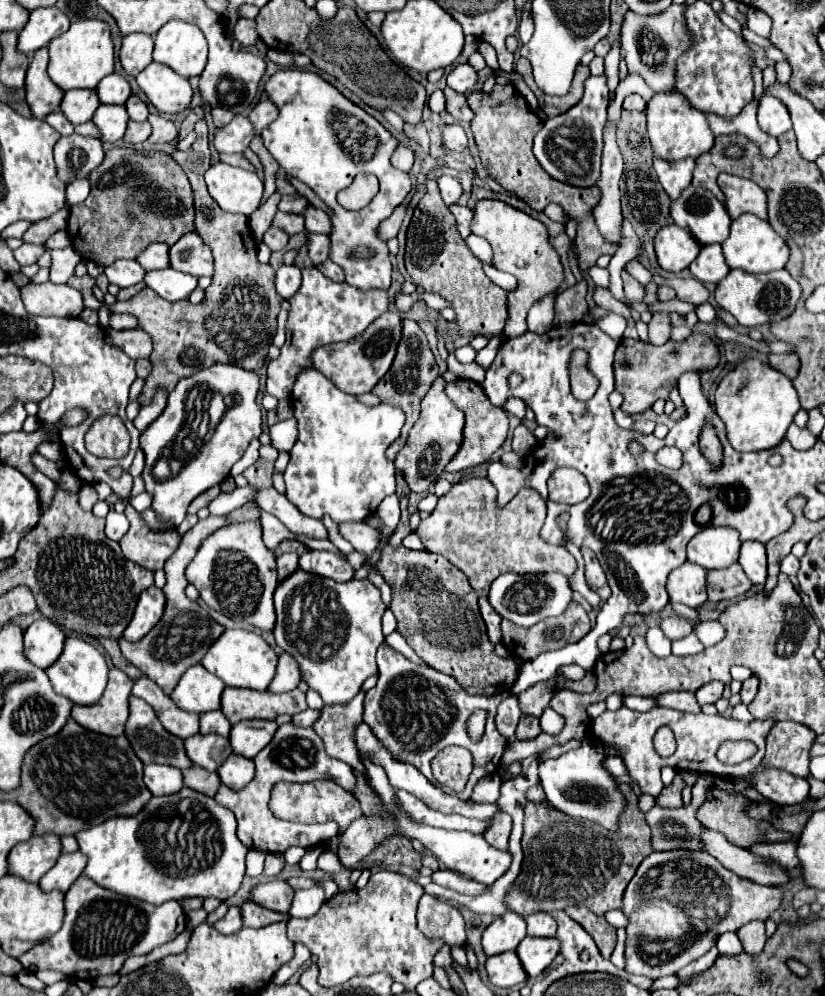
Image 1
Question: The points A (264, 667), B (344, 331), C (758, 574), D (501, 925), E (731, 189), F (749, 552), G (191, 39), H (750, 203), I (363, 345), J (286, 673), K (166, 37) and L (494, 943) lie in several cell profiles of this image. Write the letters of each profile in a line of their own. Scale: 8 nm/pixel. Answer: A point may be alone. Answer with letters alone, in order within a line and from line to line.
A
B
C F
D L
E H
G K
I
J

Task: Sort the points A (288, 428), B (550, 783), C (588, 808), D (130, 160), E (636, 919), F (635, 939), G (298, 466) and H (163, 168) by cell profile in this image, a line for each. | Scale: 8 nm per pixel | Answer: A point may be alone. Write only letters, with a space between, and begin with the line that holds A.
A
B C
D H
E F
G

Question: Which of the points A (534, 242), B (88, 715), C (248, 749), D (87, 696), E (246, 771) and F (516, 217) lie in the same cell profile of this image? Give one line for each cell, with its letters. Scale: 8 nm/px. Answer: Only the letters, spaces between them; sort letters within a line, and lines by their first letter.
A F
B
C
D
E

